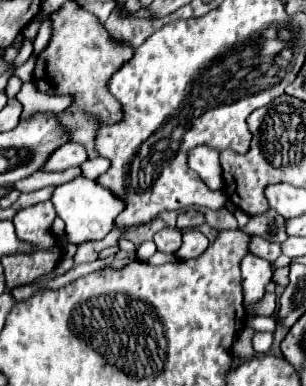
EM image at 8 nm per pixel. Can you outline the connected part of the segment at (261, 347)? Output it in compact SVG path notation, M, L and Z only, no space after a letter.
M259 332L253 336L253 350L257 354L265 354L269 348L271 348L271 342L273 342L273 334L271 332Z

